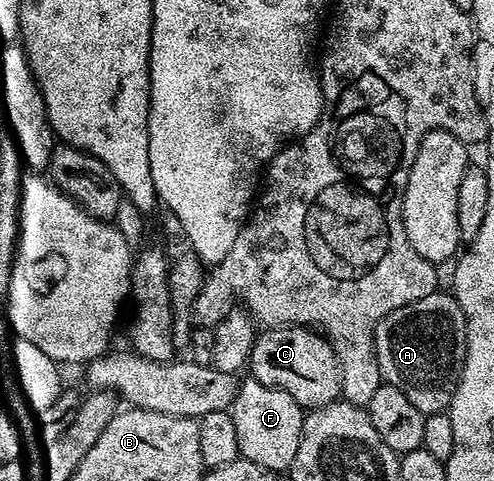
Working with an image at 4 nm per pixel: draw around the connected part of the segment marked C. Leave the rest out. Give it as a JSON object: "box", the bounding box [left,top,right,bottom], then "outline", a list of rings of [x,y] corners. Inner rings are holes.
{"box":[247,325,341,410],"outline":[[[304,325],[269,327],[258,332],[247,366],[252,380],[273,389],[287,391],[302,410],[321,409],[338,400],[341,392],[341,364],[329,338]]]}

